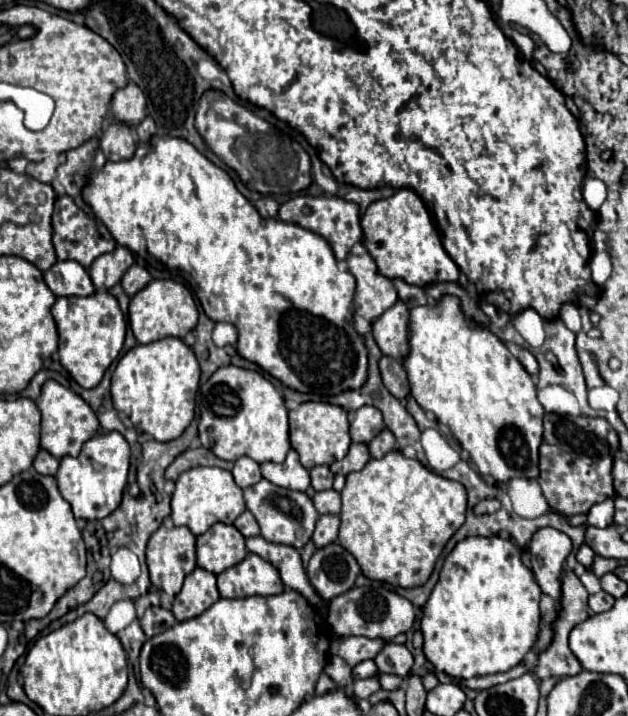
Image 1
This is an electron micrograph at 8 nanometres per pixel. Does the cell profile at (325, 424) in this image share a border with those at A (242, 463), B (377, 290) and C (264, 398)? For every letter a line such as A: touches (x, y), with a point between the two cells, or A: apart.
A: apart
B: apart
C: touches (289, 428)

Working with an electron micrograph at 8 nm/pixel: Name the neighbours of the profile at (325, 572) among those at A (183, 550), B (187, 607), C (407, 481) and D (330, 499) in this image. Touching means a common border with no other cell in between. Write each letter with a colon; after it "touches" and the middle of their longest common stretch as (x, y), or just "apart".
A: apart
B: apart
C: touches (352, 555)
D: apart

